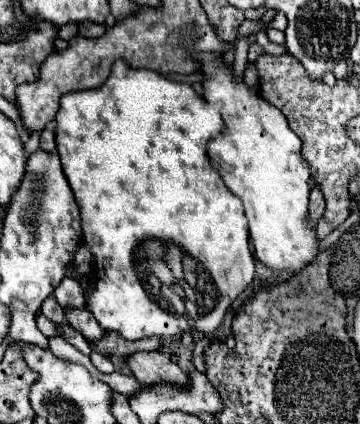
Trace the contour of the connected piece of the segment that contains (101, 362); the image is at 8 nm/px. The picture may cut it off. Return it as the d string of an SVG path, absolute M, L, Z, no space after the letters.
M91 352L89 358L91 358L91 362L95 364L97 370L101 370L101 372L105 372L105 374L111 374L111 372L113 372L113 364L111 364L109 358L105 358L105 356L97 354L97 352Z

